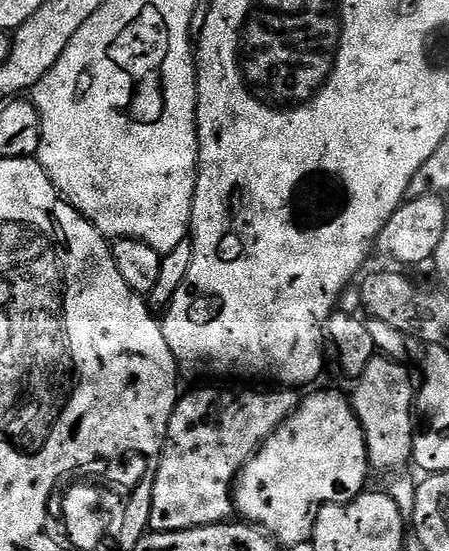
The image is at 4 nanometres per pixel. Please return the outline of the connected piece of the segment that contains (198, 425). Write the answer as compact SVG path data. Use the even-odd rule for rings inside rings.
M200 387L197 391L185 390L180 398L176 400L176 408L170 417L168 426L168 436L164 438L164 449L158 456L156 465L156 480L154 481L154 493L152 494L152 504L150 505L150 517L148 526L152 531L185 531L195 527L205 527L215 523L223 523L231 520L234 515L234 488L236 476L239 475L250 460L255 457L260 450L260 445L271 437L273 431L296 410L298 406L298 395L292 389L272 389L276 391L227 391L224 387Z

